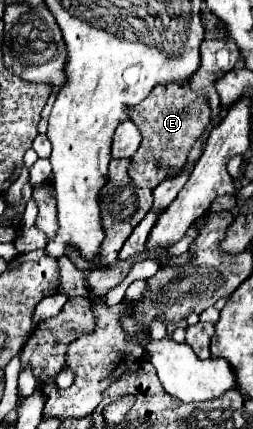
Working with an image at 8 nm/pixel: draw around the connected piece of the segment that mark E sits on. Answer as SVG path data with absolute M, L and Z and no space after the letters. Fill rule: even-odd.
M160 84L154 86L146 100L130 108L130 120L142 134L140 148L130 158L130 178L132 182L136 182L136 186L154 190L160 182L164 182L164 178L168 178L168 174L180 174L184 164L188 162L194 140L198 140L198 136L210 122L208 96L202 92L194 92L188 84ZM158 164L162 166L158 168Z

